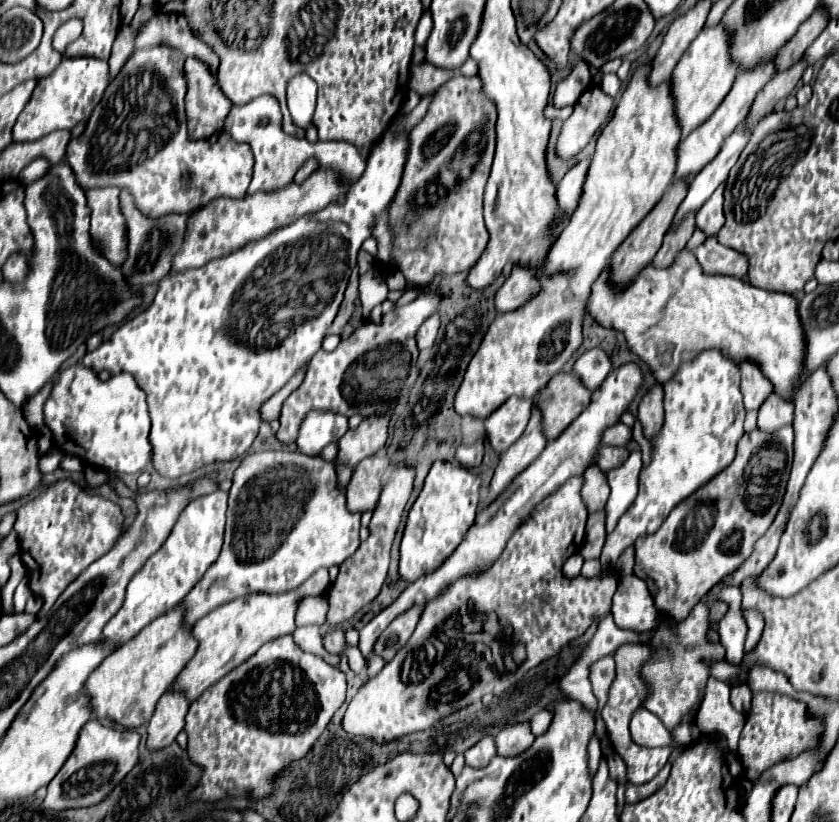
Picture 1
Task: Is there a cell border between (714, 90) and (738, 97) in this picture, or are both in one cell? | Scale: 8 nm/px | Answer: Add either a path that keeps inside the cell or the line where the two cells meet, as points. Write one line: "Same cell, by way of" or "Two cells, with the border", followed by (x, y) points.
Two cells, with the border (681, 140), (686, 139), (694, 129), (708, 121), (716, 112), (720, 103), (730, 92), (738, 73)

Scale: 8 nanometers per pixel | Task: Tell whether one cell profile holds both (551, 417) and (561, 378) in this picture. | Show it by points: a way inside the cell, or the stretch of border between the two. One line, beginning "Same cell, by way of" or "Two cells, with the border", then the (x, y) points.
Same cell, by way of (558, 397)

